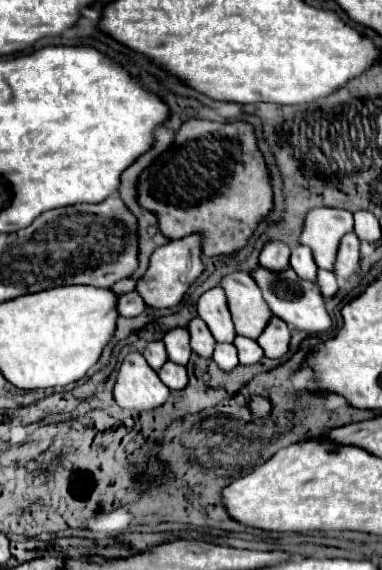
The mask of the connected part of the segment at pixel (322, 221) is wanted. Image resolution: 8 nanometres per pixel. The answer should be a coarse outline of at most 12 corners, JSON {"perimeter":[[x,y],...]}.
{"perimeter":[[313,208],[299,242],[317,268],[333,270],[339,240],[353,232],[353,214]]}

